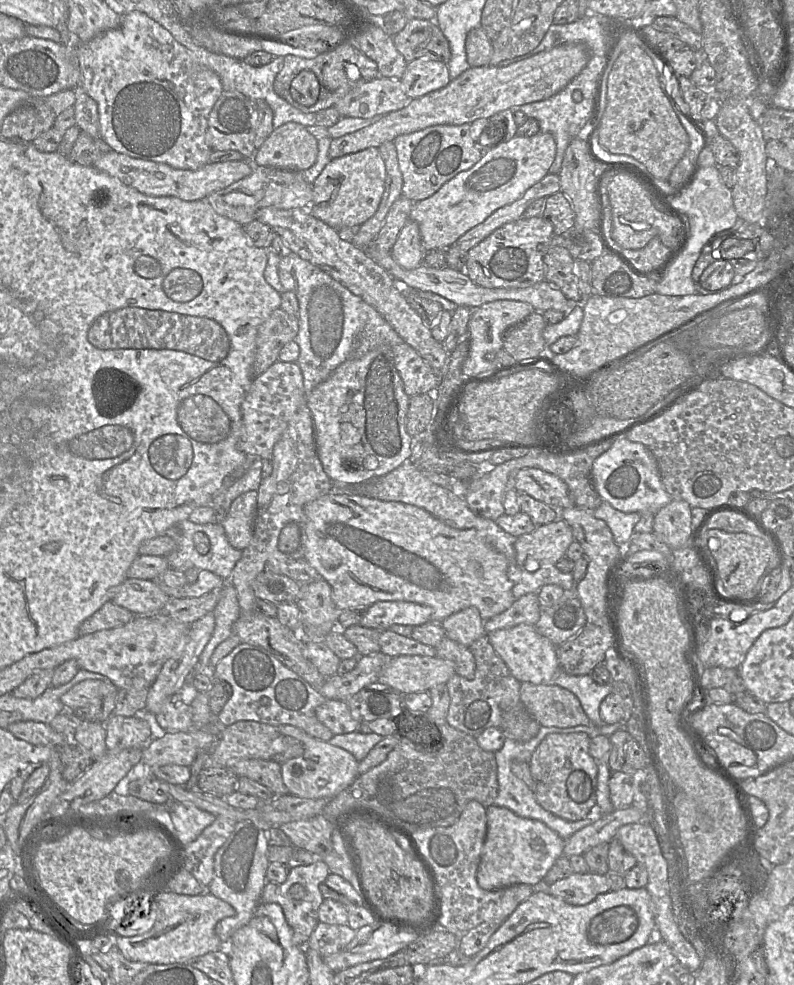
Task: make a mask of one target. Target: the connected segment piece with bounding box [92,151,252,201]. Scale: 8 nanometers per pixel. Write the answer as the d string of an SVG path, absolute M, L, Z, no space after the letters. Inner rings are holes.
M111 151L102 154L92 165L96 169L121 180L144 195L151 197L176 197L185 201L203 200L211 193L230 186L249 176L252 168L246 160L209 163L197 170L176 169L167 164L136 159Z

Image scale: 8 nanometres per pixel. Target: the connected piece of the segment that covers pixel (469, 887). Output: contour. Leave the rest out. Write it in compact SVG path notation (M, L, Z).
M478 801L467 803L458 821L448 827L436 827L412 833L421 854L432 865L441 895L439 928L461 936L483 922L501 921L534 892L531 885L515 884L487 891L477 883L477 870L487 833L486 807Z

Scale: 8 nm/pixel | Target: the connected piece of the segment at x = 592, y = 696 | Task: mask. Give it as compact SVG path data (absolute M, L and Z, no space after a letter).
M559 669L552 679L552 684L571 691L580 701L585 714L593 725L607 725L600 717L600 704L612 693L613 682L599 685L591 675L569 675Z

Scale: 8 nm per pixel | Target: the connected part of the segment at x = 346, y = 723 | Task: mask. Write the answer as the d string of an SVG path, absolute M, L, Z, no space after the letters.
M326 700L315 711L317 719L334 735L358 731L362 722L350 711L346 701Z

